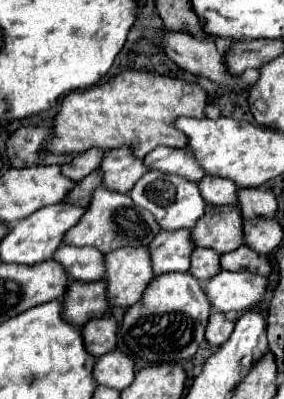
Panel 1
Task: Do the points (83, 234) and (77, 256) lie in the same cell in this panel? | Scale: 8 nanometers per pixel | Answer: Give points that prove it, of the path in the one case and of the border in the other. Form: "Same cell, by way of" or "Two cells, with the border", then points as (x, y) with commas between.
Two cells, with the border (64, 244), (79, 247), (96, 247), (99, 251), (102, 251), (105, 254)

